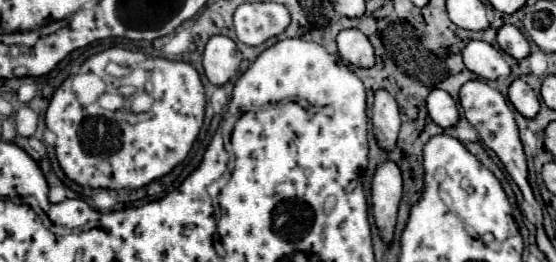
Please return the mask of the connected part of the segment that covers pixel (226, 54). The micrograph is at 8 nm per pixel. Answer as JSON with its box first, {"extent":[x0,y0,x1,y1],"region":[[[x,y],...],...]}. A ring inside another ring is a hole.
{"extent":[202,35,242,85],"region":[[[224,35],[210,37],[202,53],[202,67],[210,83],[214,85],[228,83],[230,77],[238,71],[240,63],[242,63],[242,55],[230,37]]]}

